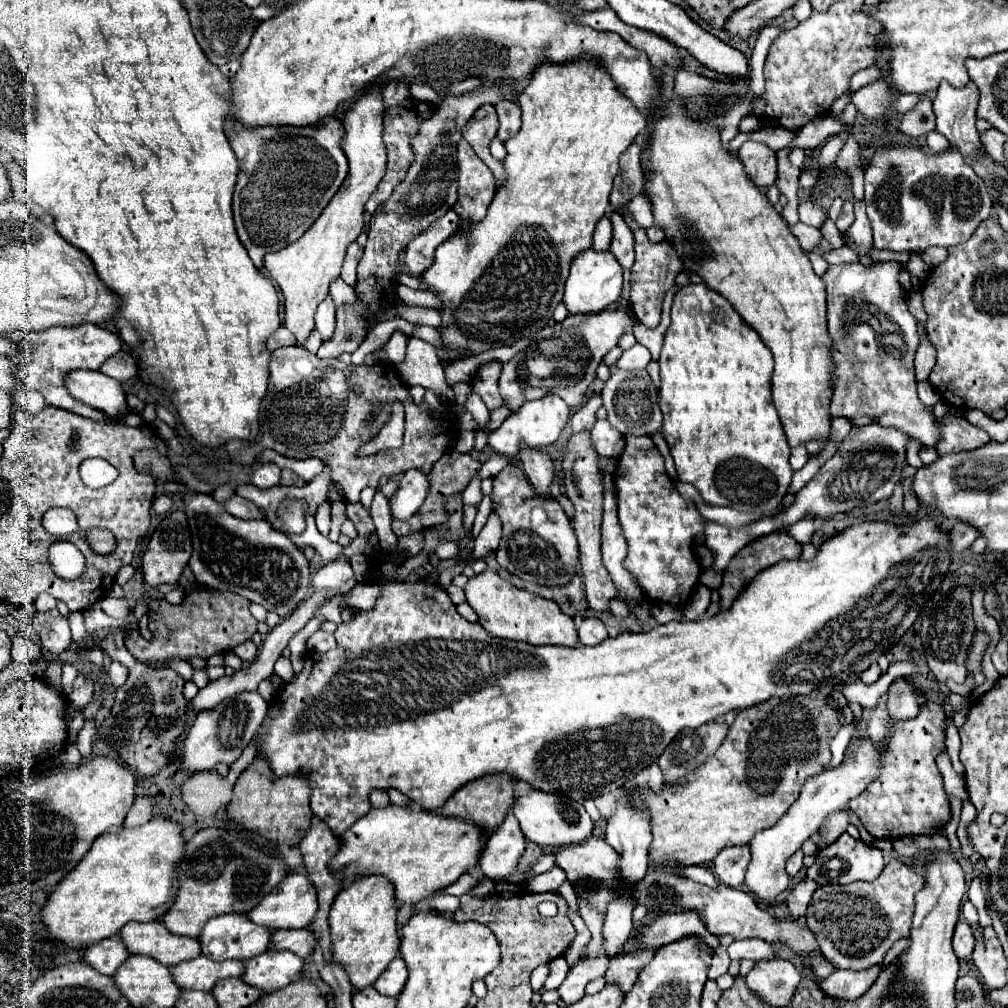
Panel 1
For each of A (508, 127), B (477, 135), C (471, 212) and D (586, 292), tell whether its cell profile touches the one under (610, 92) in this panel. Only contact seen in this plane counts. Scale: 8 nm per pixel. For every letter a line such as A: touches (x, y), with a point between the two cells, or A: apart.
A: touches (520, 123)
B: touches (505, 174)
C: touches (486, 210)
D: touches (569, 270)

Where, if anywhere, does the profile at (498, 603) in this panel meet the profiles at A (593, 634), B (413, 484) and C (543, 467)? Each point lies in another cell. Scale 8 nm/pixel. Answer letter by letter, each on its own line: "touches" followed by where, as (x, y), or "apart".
A: touches (577, 636)
B: apart
C: apart

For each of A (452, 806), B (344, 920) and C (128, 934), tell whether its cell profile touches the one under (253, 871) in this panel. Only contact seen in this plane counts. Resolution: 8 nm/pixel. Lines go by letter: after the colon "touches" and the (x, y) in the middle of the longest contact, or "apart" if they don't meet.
A: apart
B: apart
C: touches (177, 934)

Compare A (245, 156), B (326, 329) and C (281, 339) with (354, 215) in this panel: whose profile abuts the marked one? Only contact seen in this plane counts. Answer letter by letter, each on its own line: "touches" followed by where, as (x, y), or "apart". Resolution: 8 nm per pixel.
A: touches (325, 205)
B: touches (315, 309)
C: touches (290, 331)

